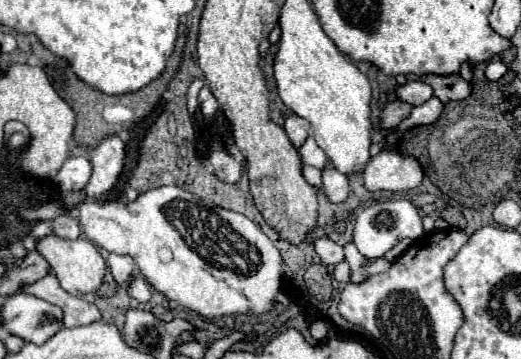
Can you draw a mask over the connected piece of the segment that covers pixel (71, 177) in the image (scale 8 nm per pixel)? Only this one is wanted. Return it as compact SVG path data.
M70 157L60 173L56 175L56 183L58 187L62 189L62 193L66 191L82 191L88 183L92 175L92 165L90 165L90 159L88 157Z

